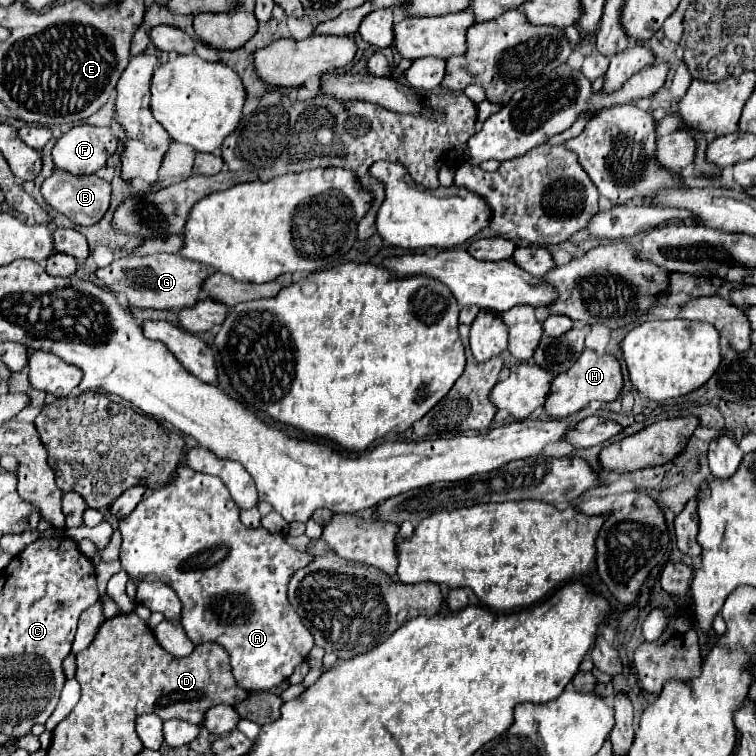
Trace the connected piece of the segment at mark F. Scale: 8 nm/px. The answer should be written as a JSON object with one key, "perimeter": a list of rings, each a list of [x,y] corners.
{"perimeter":[[[77,125],[55,143],[53,163],[73,175],[93,175],[105,167],[107,157],[115,149],[117,137],[111,127]]]}

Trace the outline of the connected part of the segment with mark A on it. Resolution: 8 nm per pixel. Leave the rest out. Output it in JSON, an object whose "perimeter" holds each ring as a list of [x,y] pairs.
{"perimeter":[[[179,465],[176,470],[176,477],[173,483],[161,487],[161,489],[155,489],[151,491],[149,497],[145,497],[135,509],[133,513],[129,513],[127,517],[119,519],[119,531],[123,535],[123,543],[121,543],[121,553],[119,553],[119,559],[121,559],[121,565],[123,569],[129,573],[131,579],[137,579],[137,581],[163,581],[167,585],[171,585],[175,589],[175,593],[179,595],[181,599],[181,605],[183,605],[183,615],[181,615],[181,625],[187,633],[187,637],[199,645],[199,643],[205,643],[205,641],[215,641],[219,645],[223,645],[231,657],[231,667],[233,667],[233,675],[237,679],[237,683],[247,689],[247,691],[267,691],[271,687],[277,687],[281,681],[289,679],[291,673],[295,671],[295,667],[299,663],[303,663],[313,647],[313,635],[309,633],[309,629],[301,623],[301,619],[297,617],[295,609],[291,607],[289,599],[287,599],[287,585],[289,585],[289,579],[293,577],[293,573],[297,569],[303,569],[303,565],[309,565],[311,559],[315,559],[311,553],[307,551],[301,551],[301,549],[295,549],[291,545],[287,545],[285,541],[285,535],[273,535],[269,533],[267,529],[247,529],[245,525],[241,525],[239,521],[239,509],[237,505],[233,503],[233,499],[229,497],[229,491],[225,489],[223,481],[219,477],[213,477],[213,475],[205,475],[205,473],[197,473],[193,469],[189,469],[187,465]]]}

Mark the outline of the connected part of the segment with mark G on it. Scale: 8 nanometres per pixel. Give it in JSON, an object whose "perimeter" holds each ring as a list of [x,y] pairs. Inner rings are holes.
{"perimeter":[[[161,253],[149,257],[121,257],[115,259],[109,267],[99,269],[95,275],[113,293],[123,293],[131,307],[179,311],[193,307],[199,301],[201,281],[205,281],[205,277],[211,273],[215,273],[215,269],[209,265],[197,265],[197,261],[189,261],[181,255]]]}

